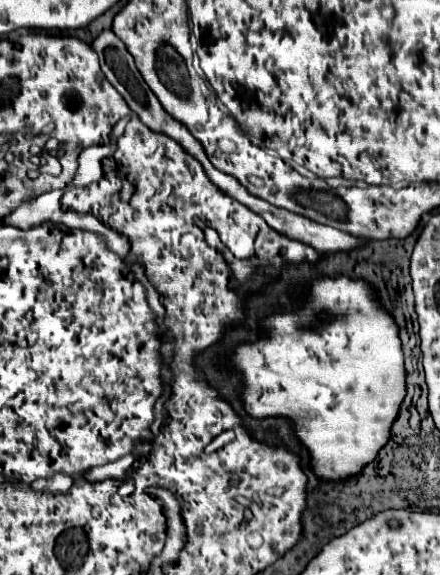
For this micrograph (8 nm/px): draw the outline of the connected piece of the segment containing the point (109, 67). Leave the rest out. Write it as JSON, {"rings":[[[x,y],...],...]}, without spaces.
{"rings":[[[103,31],[95,41],[93,41],[93,49],[95,53],[99,55],[99,61],[101,61],[101,69],[105,73],[105,77],[109,79],[109,83],[121,93],[121,97],[127,101],[129,109],[155,133],[163,133],[171,139],[175,139],[187,153],[189,153],[189,139],[193,139],[193,135],[189,133],[189,129],[179,123],[177,119],[173,119],[159,103],[159,99],[155,97],[155,93],[149,89],[149,85],[143,81],[141,73],[137,71],[135,63],[133,63],[133,57],[129,55],[129,51],[125,49],[125,45],[115,37],[113,31]]]}

